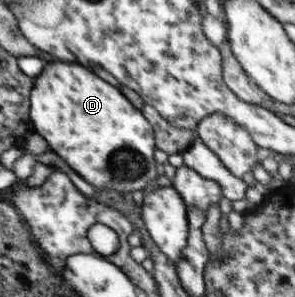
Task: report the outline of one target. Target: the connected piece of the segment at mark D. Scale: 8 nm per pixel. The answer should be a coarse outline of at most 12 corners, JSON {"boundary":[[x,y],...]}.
{"boundary":[[80,64],[33,78],[30,119],[93,187],[158,178],[154,130]]}

